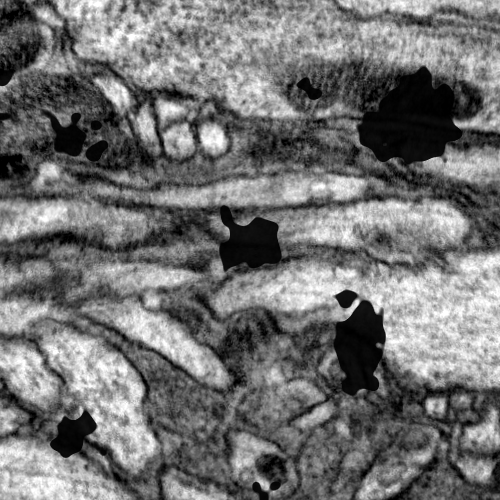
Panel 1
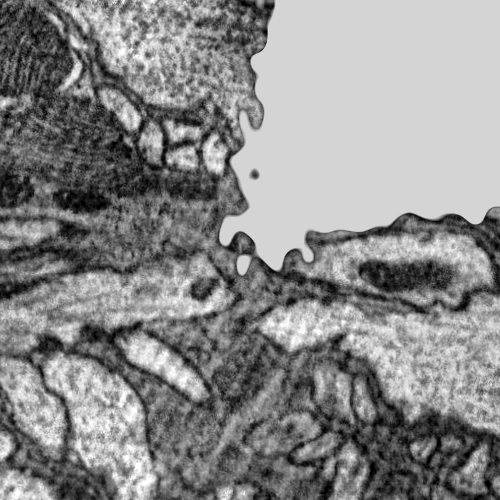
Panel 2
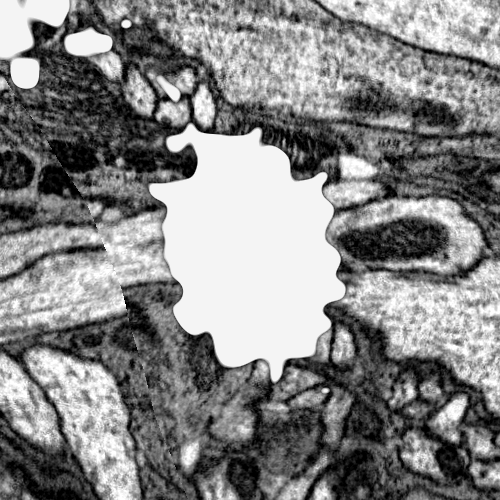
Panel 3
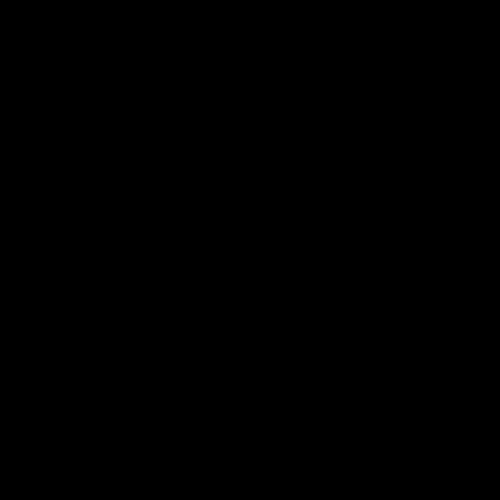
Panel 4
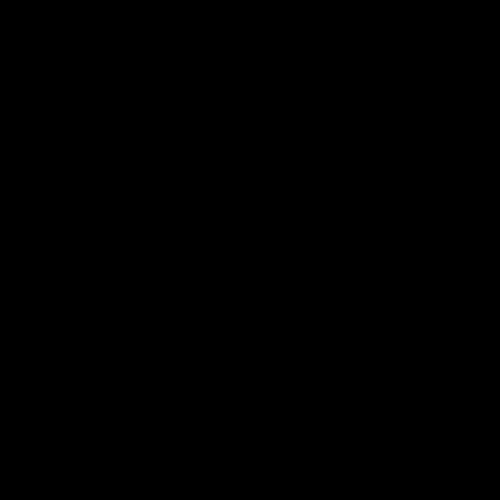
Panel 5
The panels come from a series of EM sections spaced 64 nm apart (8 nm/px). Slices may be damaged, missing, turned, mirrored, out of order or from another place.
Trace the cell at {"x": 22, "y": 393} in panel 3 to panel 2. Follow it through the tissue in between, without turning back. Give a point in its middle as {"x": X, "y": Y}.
{"x": 40, "y": 415}

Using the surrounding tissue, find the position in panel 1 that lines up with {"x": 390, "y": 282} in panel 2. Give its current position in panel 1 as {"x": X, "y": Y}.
{"x": 388, "y": 247}

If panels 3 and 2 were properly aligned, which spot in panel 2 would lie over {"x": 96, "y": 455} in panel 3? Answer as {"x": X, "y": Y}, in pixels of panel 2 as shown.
{"x": 117, "y": 479}

